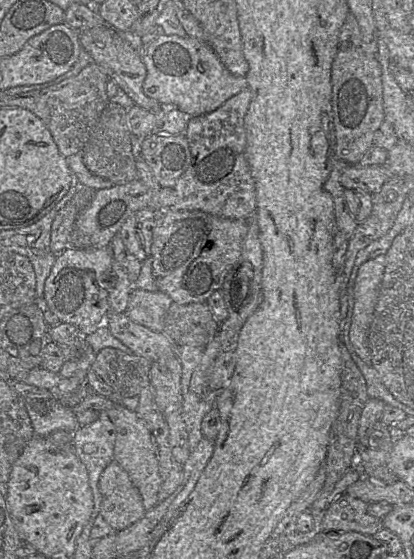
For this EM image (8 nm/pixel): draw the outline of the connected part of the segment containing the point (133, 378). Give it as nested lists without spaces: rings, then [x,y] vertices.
[[[115,348],[101,349],[87,373],[87,384],[96,394],[105,397],[116,404],[123,399],[138,396],[140,391],[150,385],[151,362],[145,357],[130,355]]]

